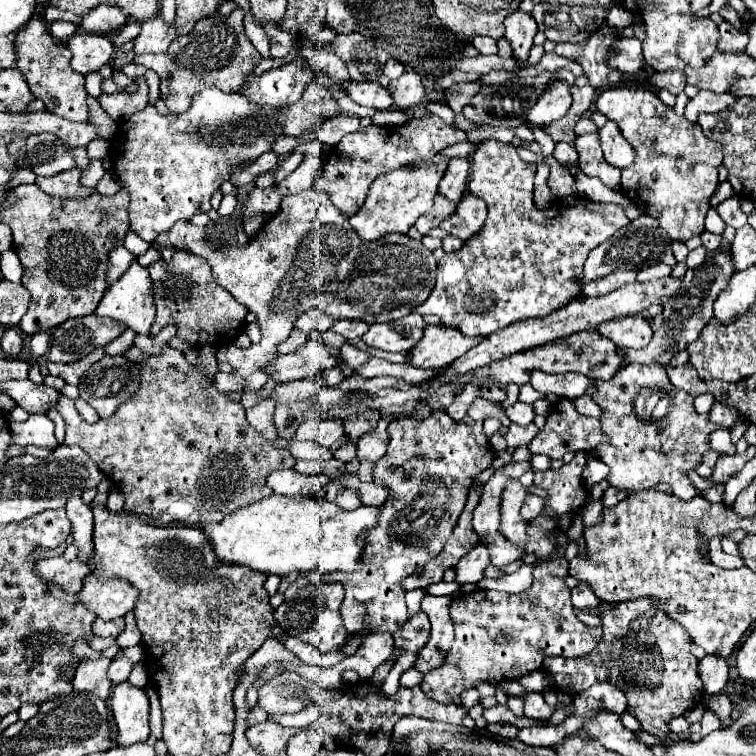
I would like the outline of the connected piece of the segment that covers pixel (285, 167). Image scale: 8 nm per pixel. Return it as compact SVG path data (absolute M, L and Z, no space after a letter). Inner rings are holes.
M290 153L290 155L286 157L286 161L284 161L284 163L278 167L278 171L276 171L276 183L282 181L286 175L290 175L290 173L302 163L302 159L304 159L302 153Z

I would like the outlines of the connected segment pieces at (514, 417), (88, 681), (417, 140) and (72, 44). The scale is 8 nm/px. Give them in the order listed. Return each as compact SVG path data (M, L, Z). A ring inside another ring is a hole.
M516 403L516 405L512 405L512 407L508 407L506 409L506 415L508 415L508 419L510 421L514 421L514 423L518 423L518 425L528 425L528 423L532 423L534 421L534 407L532 405L526 405L526 403Z
M106 657L82 661L80 667L76 669L76 677L72 681L74 689L76 691L90 691L106 701L110 695L110 689L112 689L112 683L106 677L108 663L110 663L110 659L106 659Z
M432 115L432 123L430 123L430 125L432 125L432 131L428 131L428 133L420 133L420 131L414 127L414 121L410 121L410 123L404 125L404 127L394 127L394 129L392 129L392 127L376 127L376 125L370 125L370 127L366 127L366 129L358 129L356 133L350 133L350 135L342 137L342 141L340 141L338 145L334 145L334 149L332 149L332 153L330 153L330 159L326 161L326 165L324 165L322 171L318 173L318 177L316 177L316 181L314 181L314 189L326 193L336 209L352 209L352 211L350 211L350 215L352 215L354 211L358 211L358 209L362 207L362 203L364 203L364 199L366 199L366 195L368 195L368 191L370 191L370 185L372 185L372 181L374 181L376 177L386 175L386 173L390 173L390 171L394 171L394 169L420 165L422 161L432 159L440 149L444 149L444 147L456 143L456 129L450 127L450 125L446 125L440 117L434 117L434 115Z
M76 33L68 39L68 47L74 53L72 57L72 69L88 75L92 71L98 71L102 65L110 63L114 45L106 35L96 33Z

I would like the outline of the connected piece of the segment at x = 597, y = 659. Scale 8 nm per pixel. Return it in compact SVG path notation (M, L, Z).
M652 599L620 603L614 611L606 611L600 617L604 623L604 637L598 649L584 659L548 657L544 669L554 675L556 687L568 695L570 689L580 693L598 681L610 679L622 679L622 683L634 687L638 685L640 689L626 691L630 699L628 711L640 721L644 731L664 739L668 733L668 721L696 707L704 695L702 679L698 675L698 659L690 653L692 639L688 639L688 633L678 623L672 623Z

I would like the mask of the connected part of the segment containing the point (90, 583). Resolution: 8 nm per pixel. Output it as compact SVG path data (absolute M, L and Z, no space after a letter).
M90 573L84 579L84 587L76 597L90 611L94 611L100 619L110 621L116 617L124 617L128 611L134 609L134 603L138 599L138 591L132 589L132 585L124 583L124 581L100 583Z

